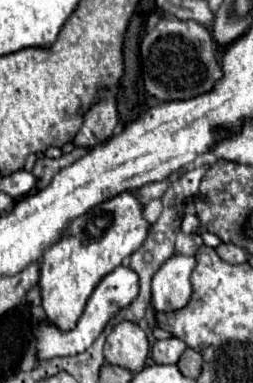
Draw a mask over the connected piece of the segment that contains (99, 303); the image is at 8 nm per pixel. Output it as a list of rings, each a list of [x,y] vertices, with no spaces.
[[[127,265],[117,267],[115,271],[105,275],[101,279],[101,283],[95,287],[95,291],[93,291],[91,299],[87,301],[87,307],[85,307],[85,311],[83,311],[83,315],[81,315],[81,319],[73,331],[61,333],[57,327],[43,321],[43,325],[37,329],[37,335],[35,335],[39,359],[53,359],[53,357],[83,353],[87,347],[91,347],[95,343],[95,339],[101,335],[103,327],[119,313],[119,309],[129,307],[137,299],[137,295],[139,295],[139,275],[135,271],[131,271],[131,267],[127,267]]]

